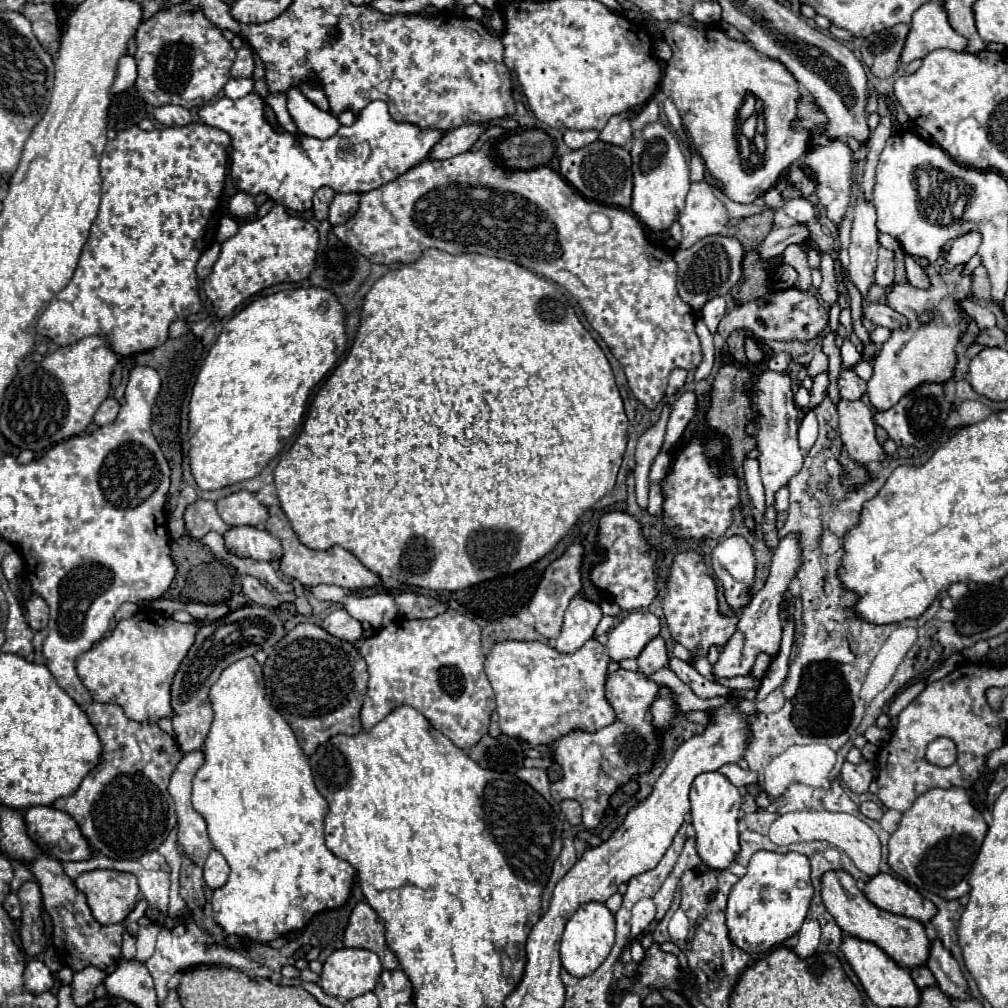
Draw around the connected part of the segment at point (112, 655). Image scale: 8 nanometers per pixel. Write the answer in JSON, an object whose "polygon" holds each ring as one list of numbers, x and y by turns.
{"polygon":[[140,610,128,620,120,620,116,628,94,648,76,658,76,672,90,696,102,704,118,704,130,720,158,724,160,718,172,718,172,680,180,662,194,644,198,624,182,624,172,616,154,610]]}

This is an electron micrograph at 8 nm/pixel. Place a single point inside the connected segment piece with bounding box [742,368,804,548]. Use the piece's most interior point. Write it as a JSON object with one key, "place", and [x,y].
{"place":[774,425]}

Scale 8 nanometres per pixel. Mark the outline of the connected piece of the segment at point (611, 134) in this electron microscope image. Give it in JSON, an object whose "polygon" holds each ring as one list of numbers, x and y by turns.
{"polygon":[[624,114,612,116,608,120,608,124,600,130,600,140,616,144,616,146,626,146,632,138,634,138,634,134,630,128,630,120]]}

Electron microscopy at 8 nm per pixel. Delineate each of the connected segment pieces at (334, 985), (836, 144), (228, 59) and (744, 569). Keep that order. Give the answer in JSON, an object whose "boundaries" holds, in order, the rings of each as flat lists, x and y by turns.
{"boundaries":[[[342,948,332,952,320,974,320,986,326,994,352,1000,366,992,372,992,382,974,380,958,370,950]],[[822,130,816,132,816,136,812,136,812,150,806,154,802,166,810,168,816,176,816,190,818,190,818,198,820,202,826,206,828,210,828,218,834,220,836,224,842,222,842,216,848,210,850,204,850,184,852,184,852,150,842,142,842,140,828,140,824,136,820,136]],[[176,4,144,22,136,32,136,42,136,88,150,106,178,104,188,110,198,108,210,102,230,80,236,50,222,36,220,28,212,26,204,14,190,12,186,4]],[[730,536,712,550,712,568,724,586,728,604,736,610,748,604,748,588,754,582,756,560,750,544,742,536]]]}

